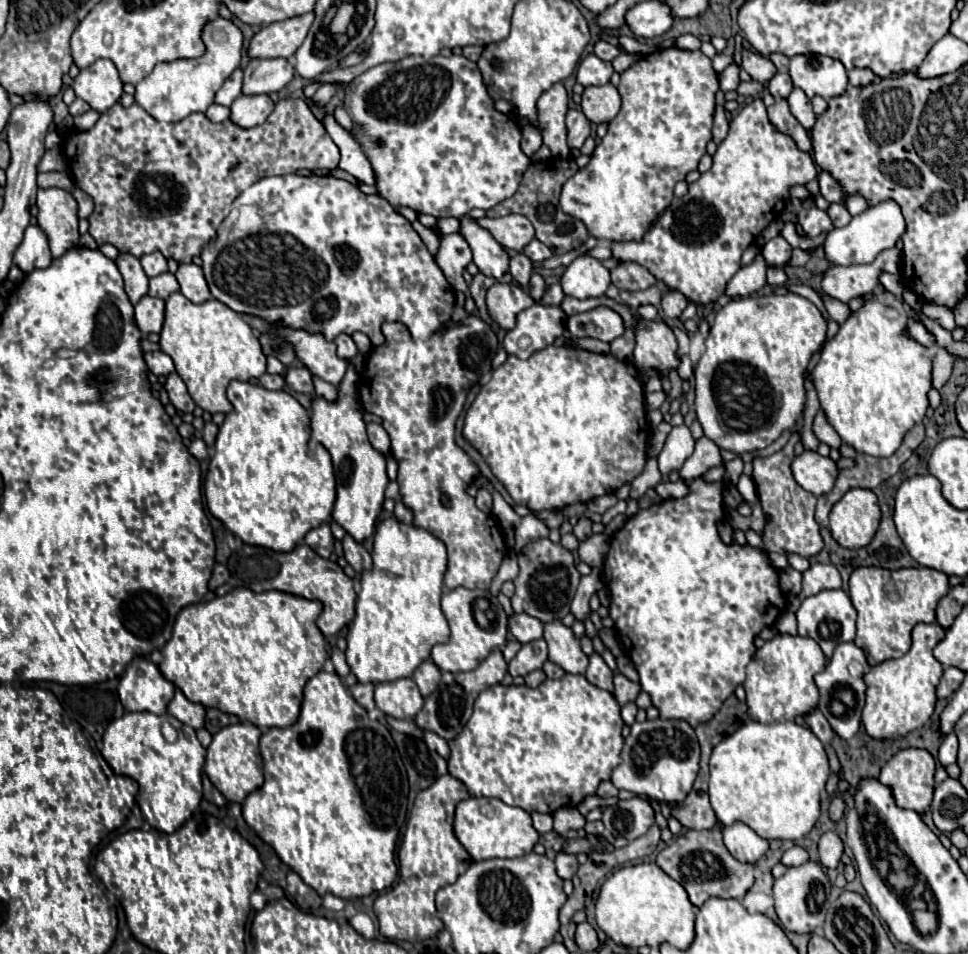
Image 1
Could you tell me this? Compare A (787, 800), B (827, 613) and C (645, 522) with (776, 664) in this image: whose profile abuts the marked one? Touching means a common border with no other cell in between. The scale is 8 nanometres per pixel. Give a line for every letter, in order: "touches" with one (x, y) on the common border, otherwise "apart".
A: touches (763, 722)
B: touches (815, 642)
C: touches (747, 665)

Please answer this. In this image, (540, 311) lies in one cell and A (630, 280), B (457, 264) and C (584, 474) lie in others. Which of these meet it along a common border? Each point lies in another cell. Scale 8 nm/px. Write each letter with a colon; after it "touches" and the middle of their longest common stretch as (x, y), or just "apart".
A: apart
B: apart
C: touches (529, 353)

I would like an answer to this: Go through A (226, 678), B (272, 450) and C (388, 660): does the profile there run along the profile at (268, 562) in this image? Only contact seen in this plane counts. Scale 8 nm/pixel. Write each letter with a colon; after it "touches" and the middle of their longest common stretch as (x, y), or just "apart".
A: touches (295, 596)
B: touches (270, 548)
C: touches (354, 610)

